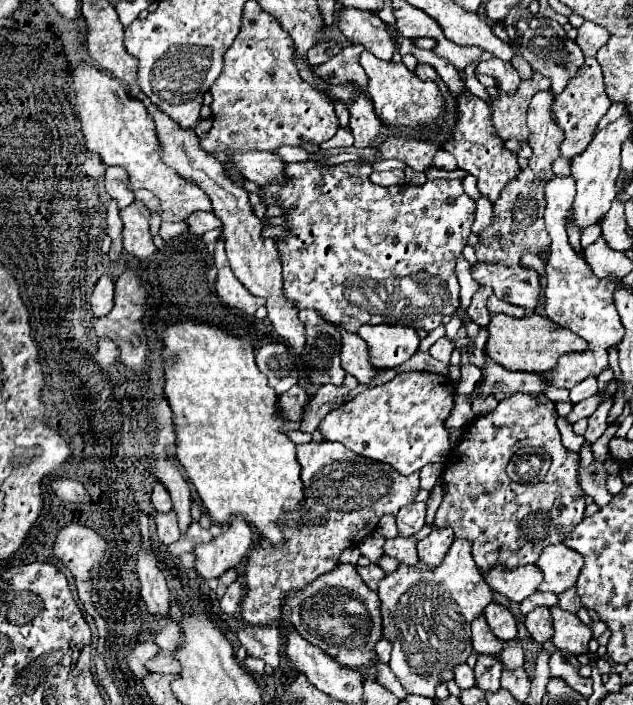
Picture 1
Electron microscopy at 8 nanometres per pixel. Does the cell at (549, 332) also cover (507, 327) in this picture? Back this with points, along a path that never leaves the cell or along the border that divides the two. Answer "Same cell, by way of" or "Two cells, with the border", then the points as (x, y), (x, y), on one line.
Same cell, by way of (526, 338)

